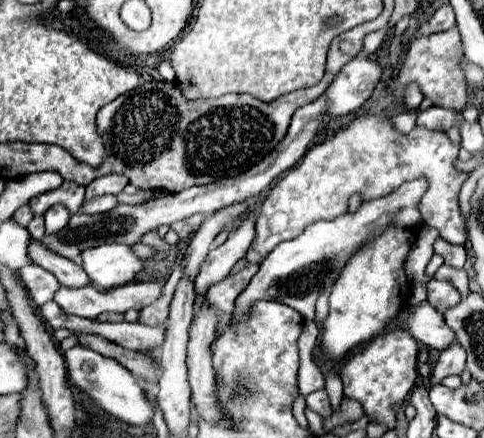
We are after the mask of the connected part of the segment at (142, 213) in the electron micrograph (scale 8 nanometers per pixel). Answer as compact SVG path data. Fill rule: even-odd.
M320 96L318 100L298 108L292 116L292 124L288 128L288 134L282 138L282 142L278 142L278 146L266 156L262 158L256 166L252 166L250 170L238 174L238 176L232 176L232 178L226 178L226 180L220 180L220 182L212 182L212 184L206 184L206 186L194 186L190 190L182 190L178 194L166 194L166 196L158 196L158 198L152 198L144 204L138 204L138 206L126 206L126 204L118 204L114 212L106 212L106 214L100 214L100 216L88 216L88 214L74 214L70 218L70 224L66 226L66 230L60 230L58 234L52 234L52 236L44 236L42 242L46 242L46 246L52 250L52 252L58 252L60 256L72 260L72 262L78 262L78 254L86 248L94 248L98 244L110 244L110 242L116 242L116 244L136 244L140 242L140 238L150 232L150 230L156 230L158 226L162 224L172 224L176 220L182 220L190 214L214 214L226 206L232 206L232 204L238 204L238 202L246 202L254 196L260 196L262 192L266 192L272 182L286 170L294 168L294 164L298 164L298 160L306 154L308 150L308 144L312 142L312 138L316 136L316 128L322 120L326 112L326 100Z

